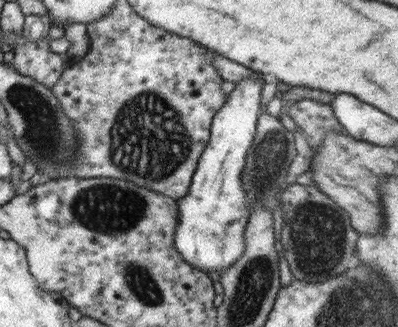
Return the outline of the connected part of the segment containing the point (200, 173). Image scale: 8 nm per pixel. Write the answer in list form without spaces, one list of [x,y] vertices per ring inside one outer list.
[[[248,77],[235,83],[225,105],[214,115],[207,147],[200,155],[186,196],[177,201],[179,223],[174,233],[176,250],[186,264],[206,274],[220,275],[236,264],[245,249],[244,233],[251,213],[242,188],[242,170],[246,154],[256,134],[258,116],[262,113],[263,82]]]

